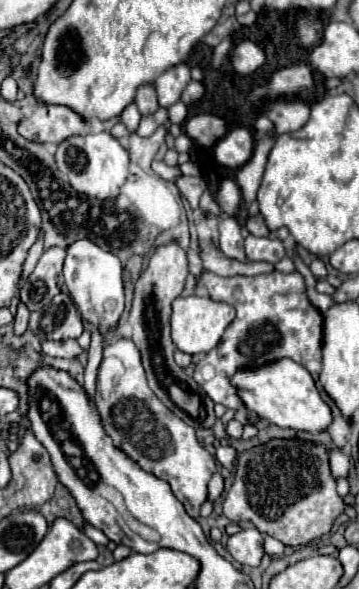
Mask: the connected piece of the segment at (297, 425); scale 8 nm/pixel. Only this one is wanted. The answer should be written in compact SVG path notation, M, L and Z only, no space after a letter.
M288 358L272 362L272 366L260 366L260 370L240 370L232 376L232 384L250 410L280 428L320 434L332 424L332 408L322 400L310 372Z

